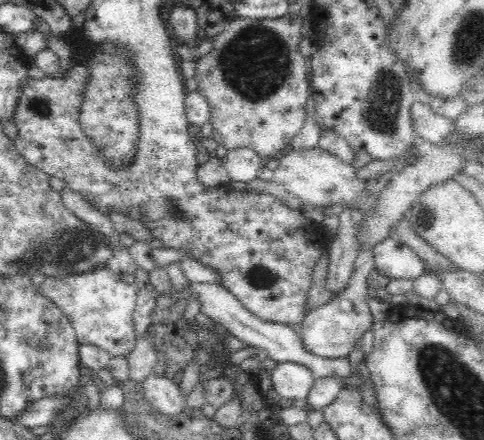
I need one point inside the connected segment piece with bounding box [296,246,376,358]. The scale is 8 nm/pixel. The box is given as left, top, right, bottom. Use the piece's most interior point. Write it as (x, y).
(331, 331)

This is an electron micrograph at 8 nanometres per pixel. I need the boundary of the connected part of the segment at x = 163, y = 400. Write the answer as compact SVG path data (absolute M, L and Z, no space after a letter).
M152 373L143 380L142 393L151 406L168 418L176 418L184 412L185 396L172 379Z

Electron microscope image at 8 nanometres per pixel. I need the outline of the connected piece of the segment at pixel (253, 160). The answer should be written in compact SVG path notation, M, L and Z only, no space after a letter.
M250 148L229 150L222 159L222 164L232 181L250 182L256 178L258 170L263 167L261 158Z

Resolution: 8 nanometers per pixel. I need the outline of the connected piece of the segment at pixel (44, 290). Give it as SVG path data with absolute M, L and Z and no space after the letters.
M104 264L66 277L47 277L42 285L37 286L37 290L38 294L56 304L70 320L79 344L90 344L106 350L112 358L128 358L138 338L134 327L138 286L125 282L123 277L120 277L122 273L121 270L114 272Z

